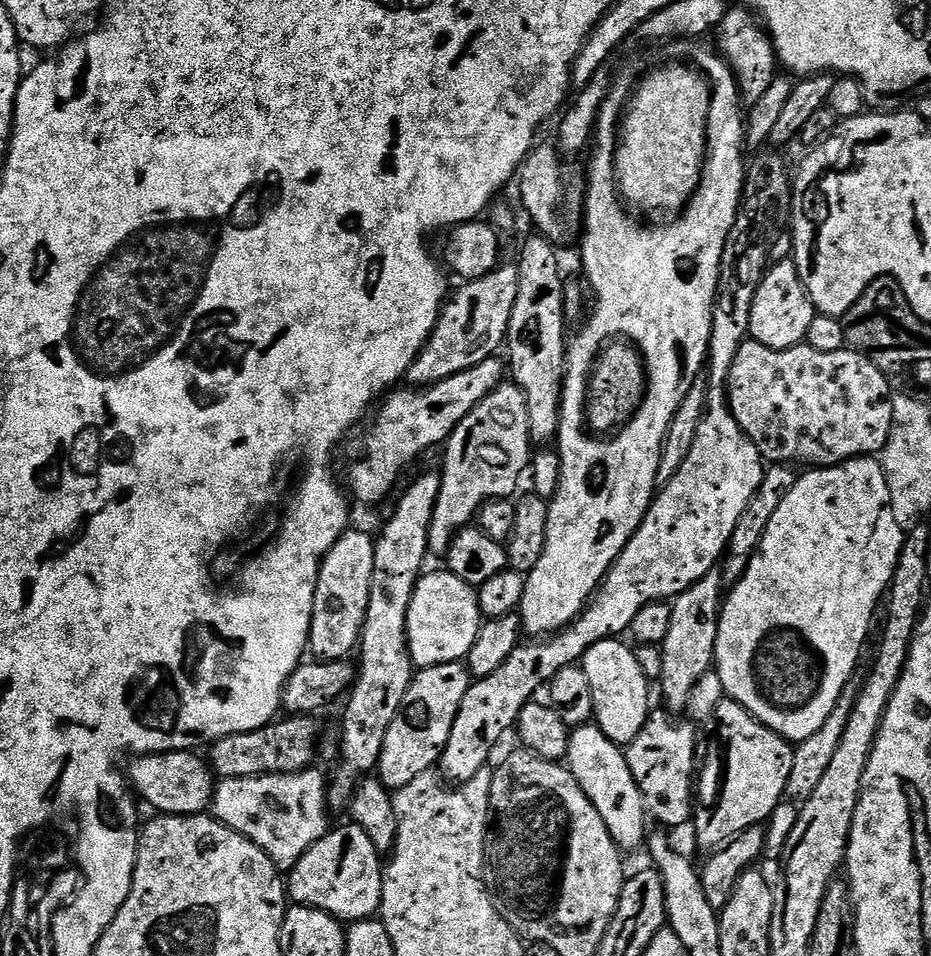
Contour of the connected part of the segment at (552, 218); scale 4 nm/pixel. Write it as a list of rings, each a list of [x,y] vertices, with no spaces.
[[[533,147],[519,169],[520,196],[524,199],[524,208],[528,211],[533,226],[536,227],[535,231],[553,246],[561,246],[560,244],[568,244],[575,236],[577,239],[581,235],[586,180],[570,165],[564,164],[565,157],[555,147],[552,147],[553,149],[540,147]]]

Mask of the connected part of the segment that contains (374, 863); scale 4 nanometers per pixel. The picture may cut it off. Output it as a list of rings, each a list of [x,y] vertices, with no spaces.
[[[348,822],[345,828],[333,827],[319,842],[312,845],[311,850],[299,860],[295,868],[291,869],[286,880],[286,892],[291,899],[292,896],[296,899],[293,901],[297,905],[329,912],[341,922],[355,922],[377,915],[382,898],[383,881],[381,853],[377,852],[374,842],[370,842],[366,830],[362,830],[354,822]]]

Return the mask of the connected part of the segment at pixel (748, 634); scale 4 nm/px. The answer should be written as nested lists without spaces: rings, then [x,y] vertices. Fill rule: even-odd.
[[[857,456],[855,460],[845,460],[842,464],[820,466],[797,479],[794,490],[782,498],[782,506],[774,510],[774,518],[770,518],[770,526],[766,526],[766,534],[762,538],[760,548],[748,563],[744,577],[727,593],[720,610],[720,624],[717,626],[716,655],[714,671],[720,676],[725,697],[738,702],[758,722],[762,722],[770,730],[784,737],[789,742],[801,742],[810,738],[830,717],[839,696],[849,687],[848,679],[856,672],[856,663],[860,660],[860,651],[868,640],[868,631],[872,628],[872,619],[876,616],[876,607],[881,607],[892,575],[898,566],[898,558],[902,554],[905,533],[902,526],[894,518],[894,510],[890,506],[890,490],[886,486],[886,474],[882,470],[879,459],[871,456]]]

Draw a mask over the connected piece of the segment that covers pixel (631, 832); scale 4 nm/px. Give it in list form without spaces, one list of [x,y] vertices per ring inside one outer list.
[[[596,723],[581,724],[571,729],[566,767],[578,786],[582,786],[586,798],[594,802],[594,810],[602,814],[602,822],[606,822],[606,830],[610,830],[610,838],[614,838],[617,848],[627,850],[639,844],[641,847],[646,840],[644,799],[642,790],[638,790],[638,782],[634,782],[634,774],[630,774],[625,749],[606,738]]]

